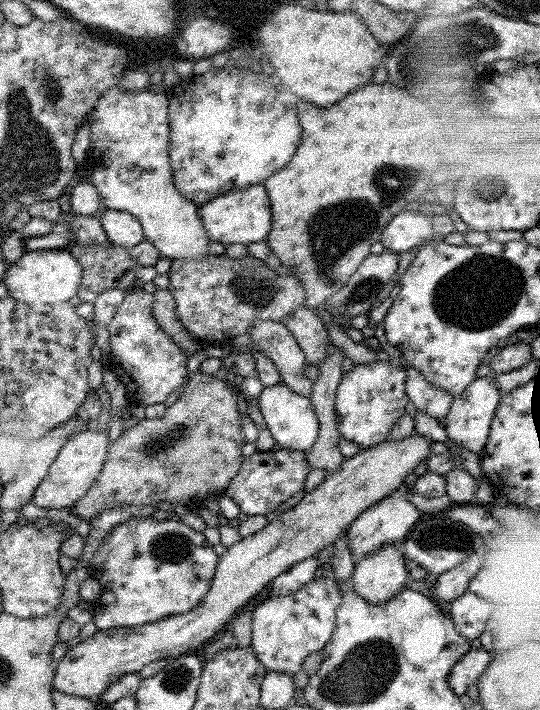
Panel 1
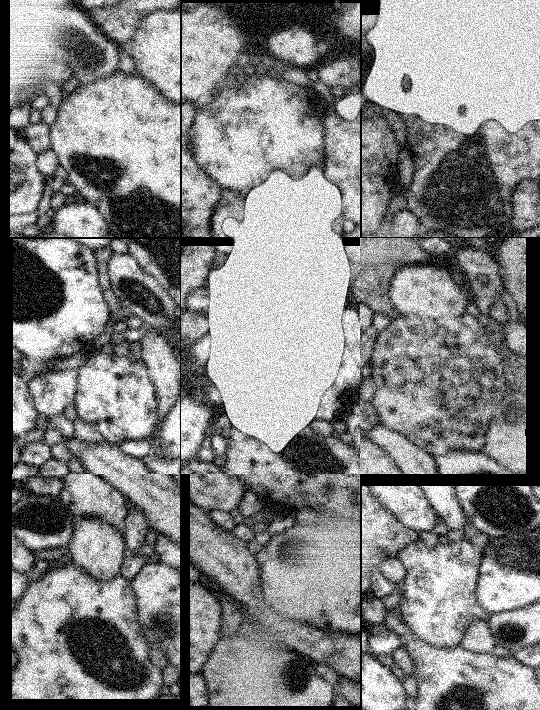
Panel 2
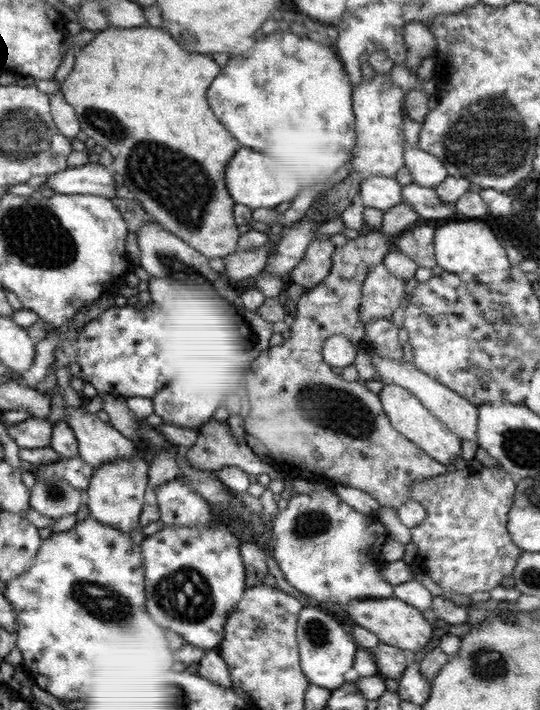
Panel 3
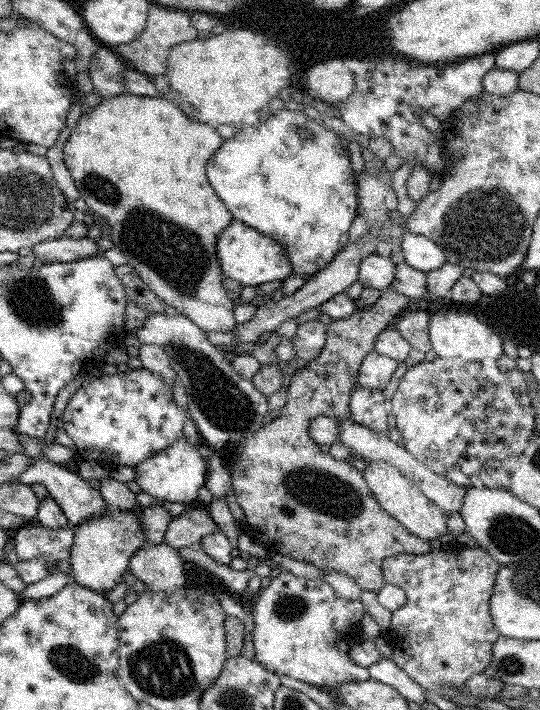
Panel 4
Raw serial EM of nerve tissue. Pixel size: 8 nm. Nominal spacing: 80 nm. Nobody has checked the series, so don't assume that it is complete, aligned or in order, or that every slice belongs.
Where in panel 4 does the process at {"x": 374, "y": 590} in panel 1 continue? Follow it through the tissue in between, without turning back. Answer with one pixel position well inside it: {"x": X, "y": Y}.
{"x": 102, "y": 547}

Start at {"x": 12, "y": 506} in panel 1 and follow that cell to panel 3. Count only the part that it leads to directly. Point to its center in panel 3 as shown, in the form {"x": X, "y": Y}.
{"x": 461, "y": 417}

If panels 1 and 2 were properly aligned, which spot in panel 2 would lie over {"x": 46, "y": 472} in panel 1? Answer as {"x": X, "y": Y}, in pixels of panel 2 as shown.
{"x": 427, "y": 497}

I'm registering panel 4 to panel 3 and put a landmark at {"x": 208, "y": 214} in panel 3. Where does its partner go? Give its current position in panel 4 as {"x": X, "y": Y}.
{"x": 204, "y": 287}

